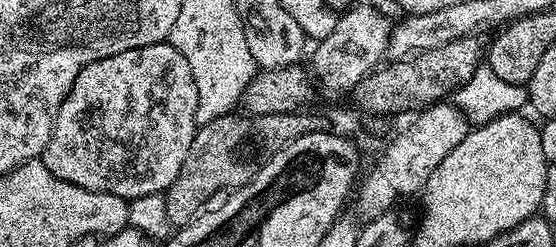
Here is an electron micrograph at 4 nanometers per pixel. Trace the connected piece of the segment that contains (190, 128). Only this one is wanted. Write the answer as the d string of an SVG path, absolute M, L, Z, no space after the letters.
M160 41L147 47L135 47L131 51L119 51L119 55L107 55L107 59L99 59L95 63L87 63L83 71L75 79L67 99L57 112L55 127L51 131L51 139L47 143L43 160L47 171L67 183L75 183L84 189L119 195L126 199L142 197L143 195L164 194L175 183L175 175L179 175L179 167L183 167L183 159L187 159L187 151L191 151L191 139L195 139L198 131L197 108L199 107L199 91L195 87L195 75L191 75L191 63L183 59L183 55L174 45Z

